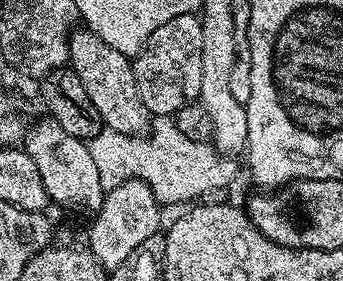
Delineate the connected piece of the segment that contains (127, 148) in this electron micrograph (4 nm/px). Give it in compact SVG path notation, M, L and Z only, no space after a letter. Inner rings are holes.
M155 116L148 135L133 137L103 127L88 144L100 173L110 173L110 177L126 173L127 181L133 181L130 173L135 173L140 181L146 180L146 173L154 173L154 177L150 177L147 183L152 187L156 199L159 201L160 198L166 197L162 205L174 207L178 205L174 197L182 197L190 181L198 181L198 189L194 189L194 193L202 199L217 189L228 188L238 177L238 165L234 162L237 160L233 156L219 153L210 141L202 141L202 149L198 149L198 153L194 153L194 145L190 145L190 169L186 169L187 137L188 135L181 133L173 116ZM194 173L198 173L198 177L194 177Z

